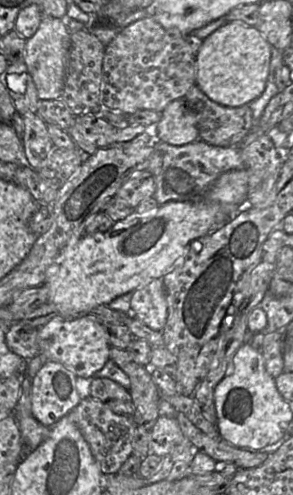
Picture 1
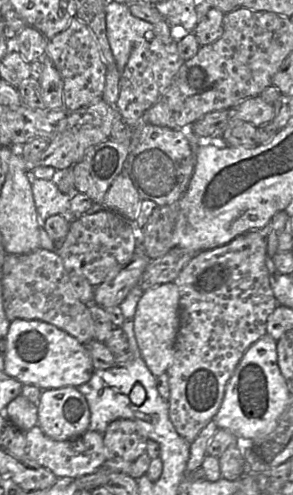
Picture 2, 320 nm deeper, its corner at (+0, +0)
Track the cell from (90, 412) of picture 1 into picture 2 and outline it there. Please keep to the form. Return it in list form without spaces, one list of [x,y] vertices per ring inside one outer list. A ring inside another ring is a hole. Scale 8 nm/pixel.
[[[35,425],[25,432],[27,454],[39,465],[50,470],[58,479],[62,477],[78,478],[95,472],[107,460],[107,450],[103,434],[87,430],[82,435],[65,441],[48,437]]]

